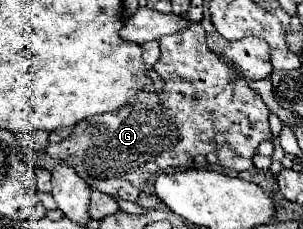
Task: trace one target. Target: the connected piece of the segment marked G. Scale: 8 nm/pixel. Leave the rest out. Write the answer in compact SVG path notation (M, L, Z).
M200 24L162 36L158 44L160 60L152 68L164 80L162 92L136 94L120 110L90 116L78 122L68 138L46 146L50 158L70 164L90 188L130 202L138 202L142 180L148 182L154 174L170 172L170 168L192 166L198 154L218 152L228 144L238 156L252 158L258 144L270 140L268 106L206 48Z

